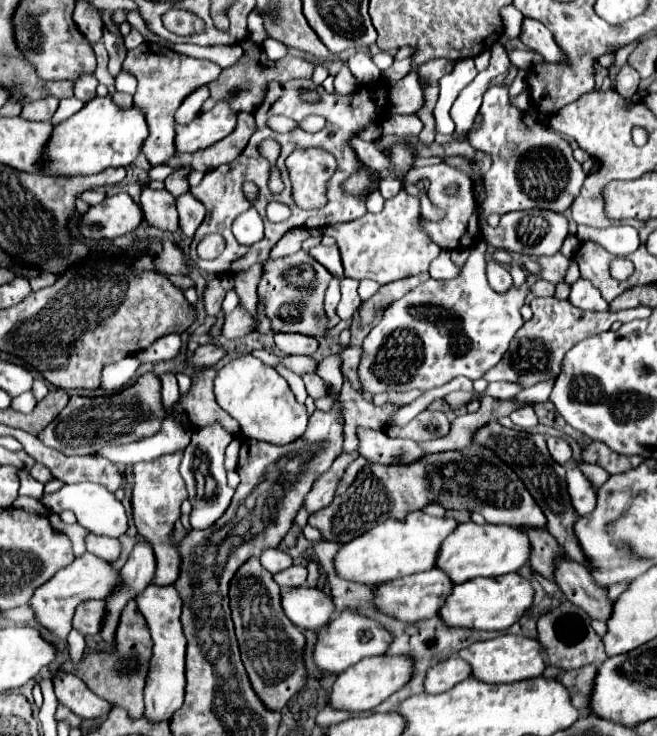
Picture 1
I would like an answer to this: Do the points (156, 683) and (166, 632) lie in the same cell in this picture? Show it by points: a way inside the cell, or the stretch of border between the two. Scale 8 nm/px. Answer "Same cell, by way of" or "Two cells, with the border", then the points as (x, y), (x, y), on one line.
Same cell, by way of (168, 643)

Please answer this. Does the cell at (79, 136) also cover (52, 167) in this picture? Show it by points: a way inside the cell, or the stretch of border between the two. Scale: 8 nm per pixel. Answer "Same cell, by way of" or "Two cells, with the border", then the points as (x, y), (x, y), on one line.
Same cell, by way of (65, 159)

